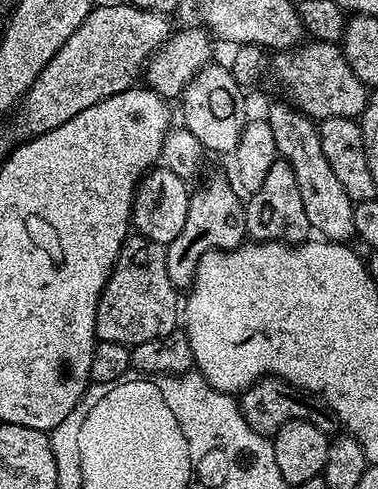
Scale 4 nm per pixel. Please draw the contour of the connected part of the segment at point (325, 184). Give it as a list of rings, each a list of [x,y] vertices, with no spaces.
[[[288,102],[271,104],[267,121],[271,125],[271,133],[275,133],[278,156],[289,162],[295,171],[310,228],[316,233],[318,231],[322,240],[348,244],[355,236],[354,202],[347,197],[347,193],[343,193],[343,185],[339,185],[327,157],[323,157],[318,124]]]

